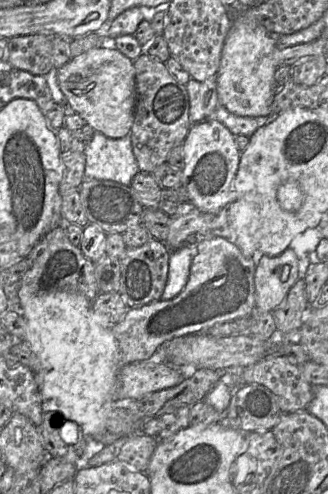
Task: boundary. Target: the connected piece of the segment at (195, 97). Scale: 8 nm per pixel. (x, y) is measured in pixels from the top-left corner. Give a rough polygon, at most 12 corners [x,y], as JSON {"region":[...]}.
{"region":[[216,76],[190,78],[192,124],[212,118],[219,105]]}

